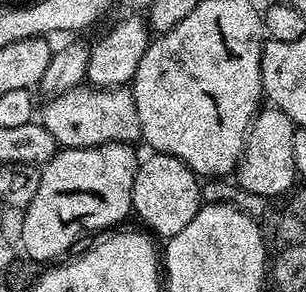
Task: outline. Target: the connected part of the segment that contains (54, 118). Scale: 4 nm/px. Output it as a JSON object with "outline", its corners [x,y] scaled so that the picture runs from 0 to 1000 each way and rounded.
{"outline":[[[297,288],[245,295],[229,315],[160,332],[127,366],[124,414],[176,466],[196,507],[294,507],[363,486],[444,493],[461,483],[451,370],[438,370],[428,305],[402,295],[317,301]]]}

